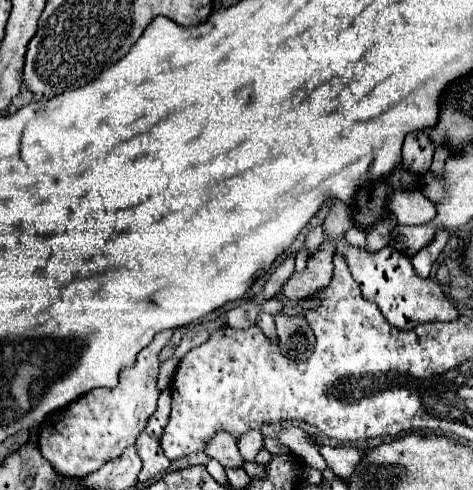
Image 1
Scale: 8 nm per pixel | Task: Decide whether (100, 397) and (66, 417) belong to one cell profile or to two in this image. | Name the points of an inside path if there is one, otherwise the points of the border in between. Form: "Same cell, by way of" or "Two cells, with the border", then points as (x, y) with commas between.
Same cell, by way of (99, 427)

